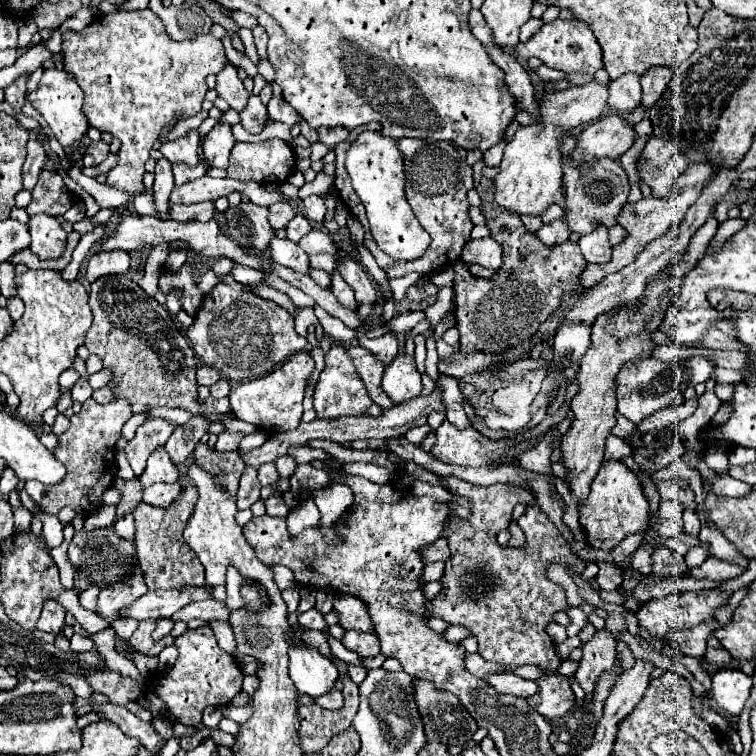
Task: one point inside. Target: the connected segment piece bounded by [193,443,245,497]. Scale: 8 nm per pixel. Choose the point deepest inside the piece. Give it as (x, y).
(227, 467)

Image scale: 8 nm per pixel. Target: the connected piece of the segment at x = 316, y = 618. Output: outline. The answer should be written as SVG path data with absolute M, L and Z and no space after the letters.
M311 609L311 611L307 611L307 613L301 613L301 615L299 615L299 623L301 623L303 627L307 627L307 629L319 629L319 631L321 631L321 627L329 629L327 623L325 623L325 619L323 619L323 615L321 615L317 609Z

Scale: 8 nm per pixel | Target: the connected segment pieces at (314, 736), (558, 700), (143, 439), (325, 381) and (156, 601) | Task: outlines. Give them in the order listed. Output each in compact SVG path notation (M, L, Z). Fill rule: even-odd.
M335 659L333 661L339 669L339 677L343 681L343 697L345 697L345 705L341 709L329 711L323 709L319 705L307 705L301 707L299 719L301 719L301 745L305 753L311 751L319 751L321 747L325 747L329 743L329 739L341 731L345 731L353 717L357 715L357 707L359 707L359 687L347 677L347 663Z
M547 675L537 679L539 693L527 699L527 703L539 711L545 719L565 717L575 707L575 695L571 691L569 679L561 675Z
M159 417L145 419L145 423L137 427L135 437L125 447L125 453L131 463L131 469L135 471L135 477L141 477L141 471L145 471L147 457L155 451L155 447L161 445L161 441L169 439L175 427L177 427L175 423L159 419Z
M333 343L329 353L325 355L325 369L319 375L319 381L315 385L313 403L317 409L317 417L323 419L337 419L345 415L361 415L373 401L369 399L369 393L365 391L365 385L361 383L361 377L357 375L357 369L353 367L353 361L347 355L345 345Z
M185 587L183 591L179 589L157 589L157 591L147 591L141 599L135 599L125 611L121 611L121 617L131 617L137 621L145 619L165 619L177 613L181 607L193 603L193 601L203 601L209 599L209 589L207 587Z

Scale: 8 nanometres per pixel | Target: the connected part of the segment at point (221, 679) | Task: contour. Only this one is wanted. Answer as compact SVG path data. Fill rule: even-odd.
M209 625L201 629L187 629L175 639L175 647L179 649L175 667L165 675L155 677L149 685L149 691L153 689L155 695L167 703L169 713L173 713L183 725L199 725L205 707L225 707L241 691L243 673L233 655L227 655L223 649L219 649Z

